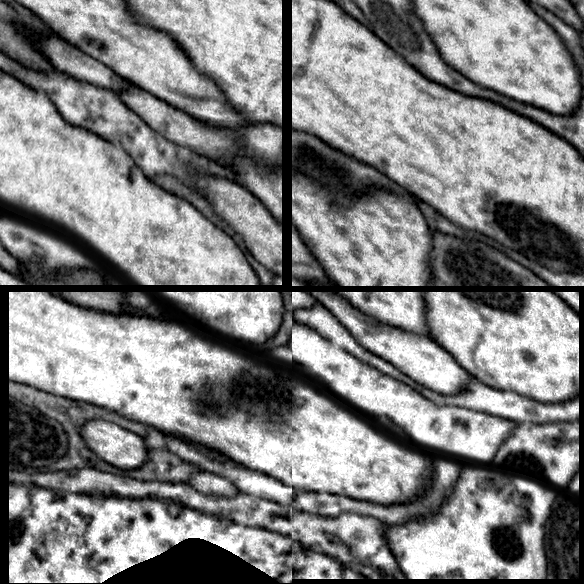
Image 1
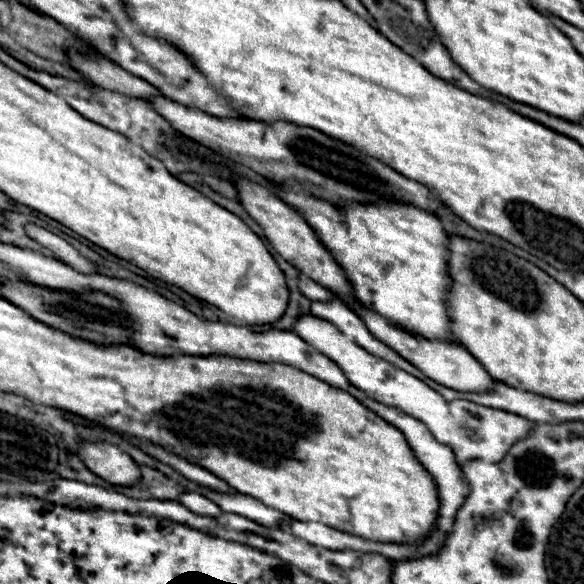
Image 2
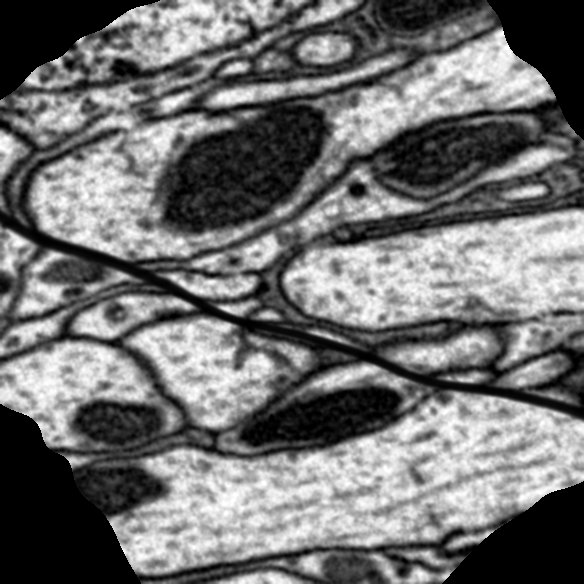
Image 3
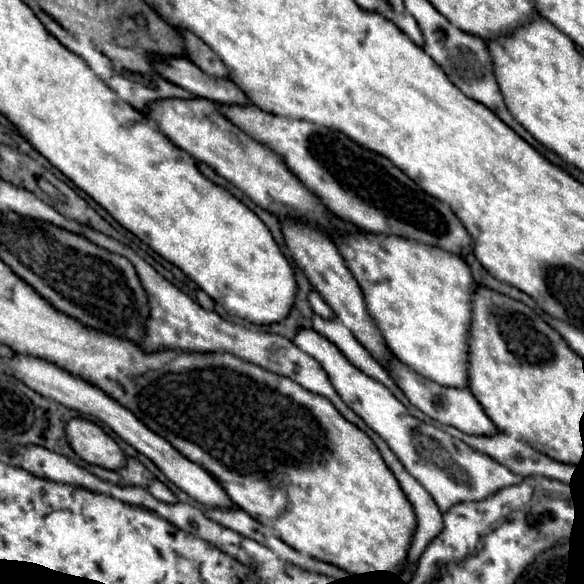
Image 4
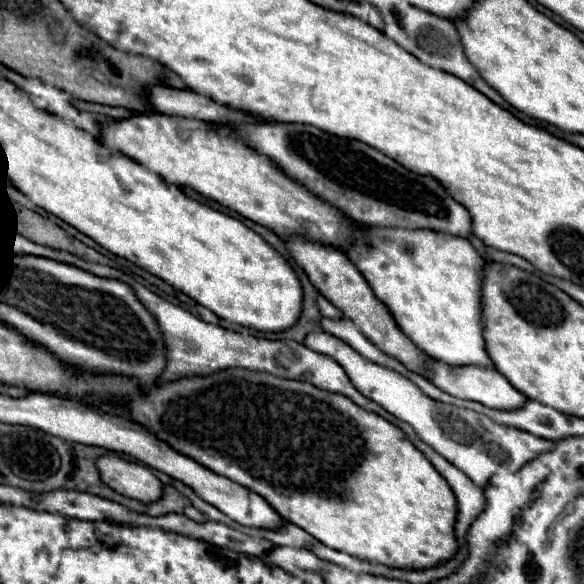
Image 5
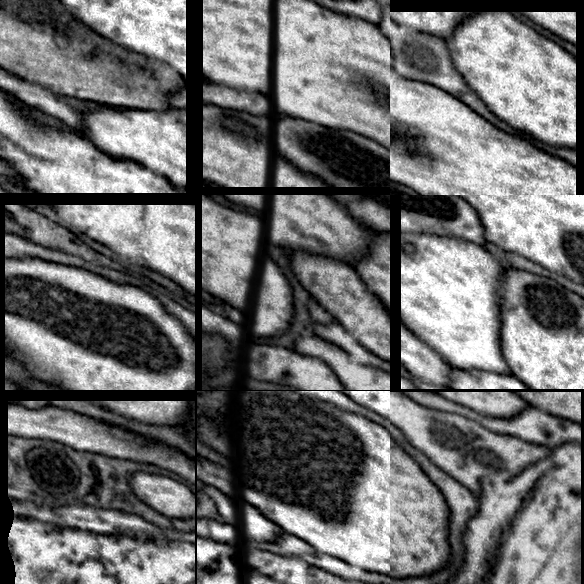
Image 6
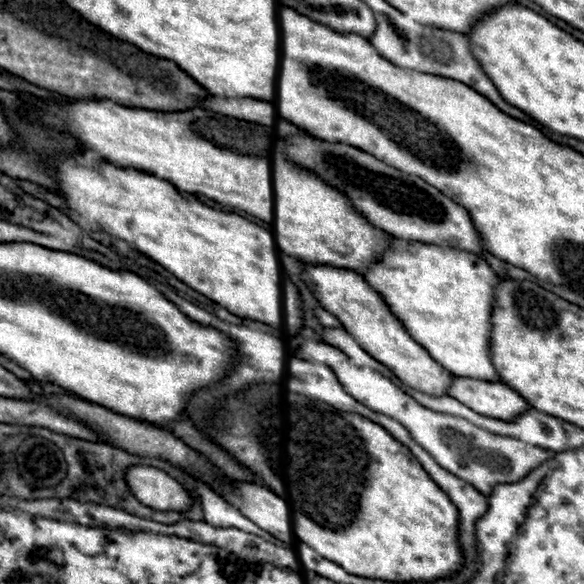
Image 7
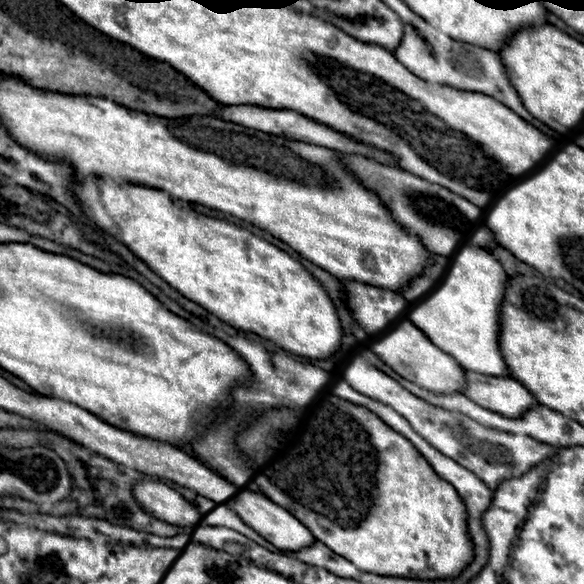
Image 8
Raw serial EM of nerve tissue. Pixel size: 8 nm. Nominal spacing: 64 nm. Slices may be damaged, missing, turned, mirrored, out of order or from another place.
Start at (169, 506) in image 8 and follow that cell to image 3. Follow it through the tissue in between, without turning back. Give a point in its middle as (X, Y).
(329, 49)

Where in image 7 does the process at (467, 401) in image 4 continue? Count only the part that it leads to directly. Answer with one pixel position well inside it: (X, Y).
(493, 398)

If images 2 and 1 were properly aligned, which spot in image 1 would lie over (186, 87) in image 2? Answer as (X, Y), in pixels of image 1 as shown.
(172, 87)

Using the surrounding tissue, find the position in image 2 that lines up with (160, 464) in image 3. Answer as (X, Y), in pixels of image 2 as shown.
(507, 231)

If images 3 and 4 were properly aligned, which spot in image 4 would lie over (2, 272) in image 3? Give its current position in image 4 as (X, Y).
(490, 510)

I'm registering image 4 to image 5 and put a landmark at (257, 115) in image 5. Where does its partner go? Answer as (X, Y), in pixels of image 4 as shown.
(287, 112)

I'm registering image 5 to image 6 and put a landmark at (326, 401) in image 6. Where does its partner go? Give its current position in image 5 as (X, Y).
(342, 399)

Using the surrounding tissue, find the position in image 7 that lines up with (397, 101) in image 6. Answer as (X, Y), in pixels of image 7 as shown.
(405, 91)

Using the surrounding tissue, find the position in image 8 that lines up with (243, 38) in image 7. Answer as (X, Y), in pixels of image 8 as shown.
(236, 45)

